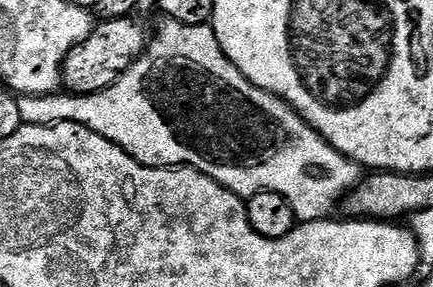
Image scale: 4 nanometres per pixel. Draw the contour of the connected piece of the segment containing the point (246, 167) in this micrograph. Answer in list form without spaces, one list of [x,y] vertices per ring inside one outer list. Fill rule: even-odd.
[[[168,18],[162,22],[143,56],[112,87],[95,95],[22,96],[19,108],[24,124],[49,127],[52,123],[80,123],[113,141],[146,167],[195,167],[244,201],[262,191],[281,193],[299,223],[328,218],[330,211],[361,182],[359,164],[333,149],[285,100],[250,83],[225,57],[211,26],[190,27]]]

